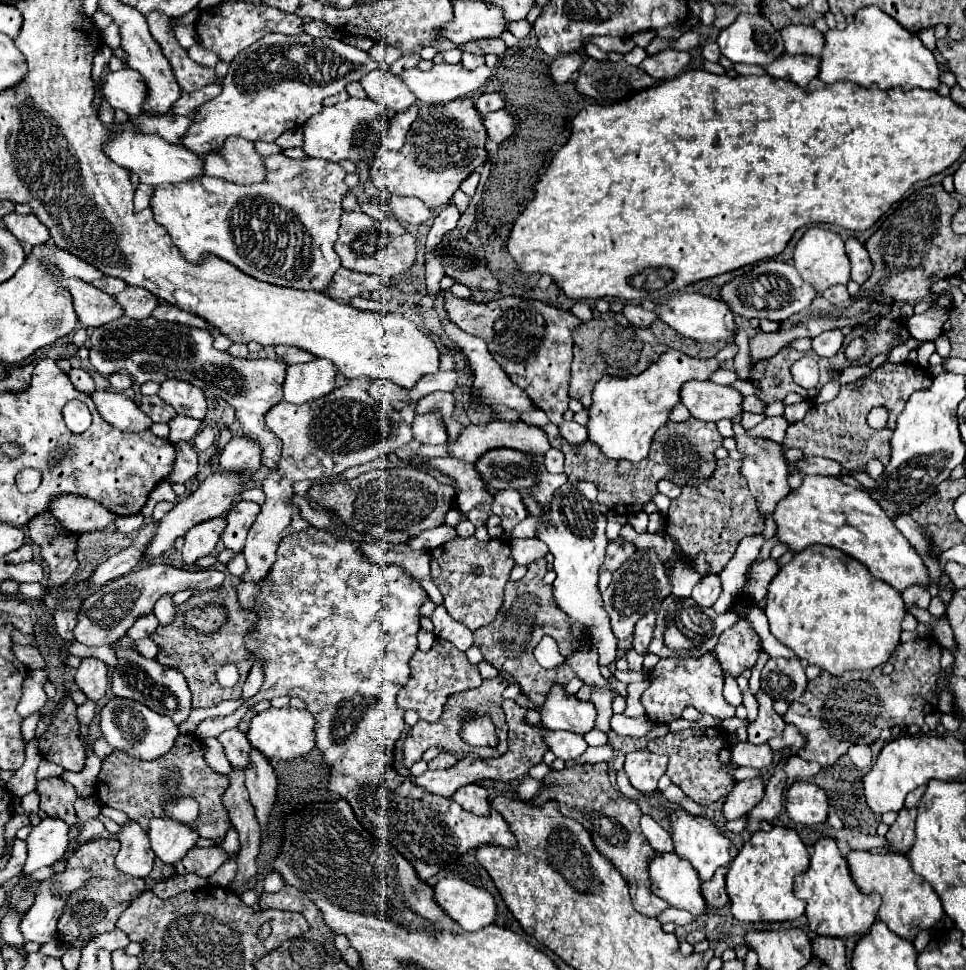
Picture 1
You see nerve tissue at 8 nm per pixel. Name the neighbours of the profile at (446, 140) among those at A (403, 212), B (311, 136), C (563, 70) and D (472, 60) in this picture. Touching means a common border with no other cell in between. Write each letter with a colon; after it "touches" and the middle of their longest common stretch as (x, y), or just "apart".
A: touches (412, 196)
B: touches (374, 155)
C: apart
D: apart

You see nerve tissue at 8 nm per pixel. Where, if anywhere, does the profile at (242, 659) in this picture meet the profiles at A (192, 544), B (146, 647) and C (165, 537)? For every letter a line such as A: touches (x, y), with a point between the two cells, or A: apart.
A: apart
B: touches (157, 645)
C: apart

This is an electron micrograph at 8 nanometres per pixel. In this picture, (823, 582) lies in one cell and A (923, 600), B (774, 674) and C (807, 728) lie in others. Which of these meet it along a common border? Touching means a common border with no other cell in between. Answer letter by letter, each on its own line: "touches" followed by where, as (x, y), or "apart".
A: touches (903, 603)
B: touches (801, 660)
C: touches (849, 670)

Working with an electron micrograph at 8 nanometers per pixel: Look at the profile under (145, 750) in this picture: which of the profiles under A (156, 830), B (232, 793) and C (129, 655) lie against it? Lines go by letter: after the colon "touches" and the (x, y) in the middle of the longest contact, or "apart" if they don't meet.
A: apart
B: apart
C: touches (149, 708)

